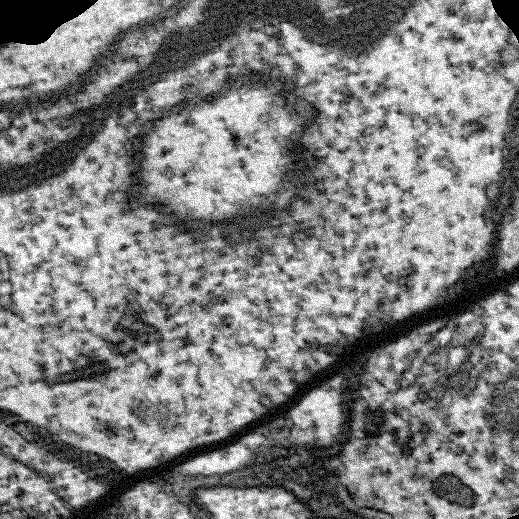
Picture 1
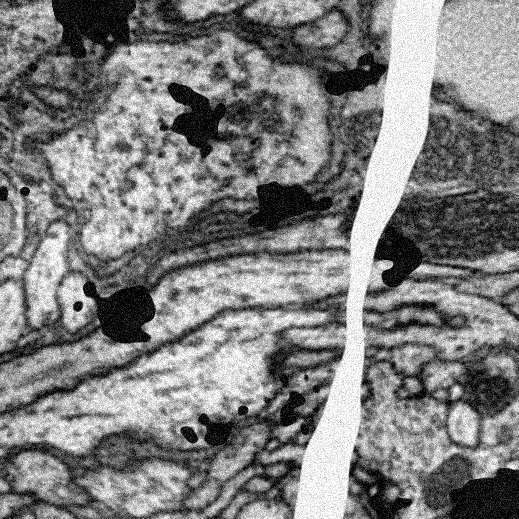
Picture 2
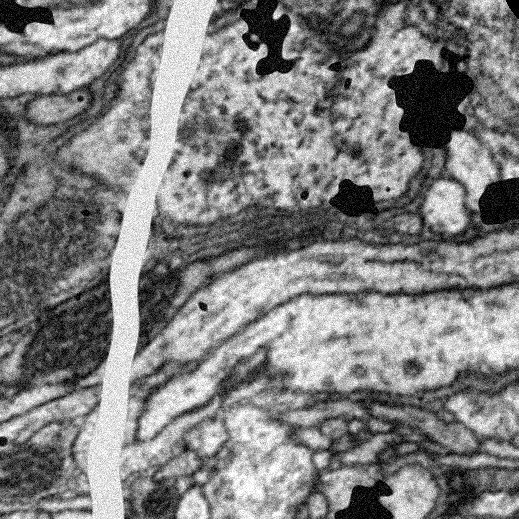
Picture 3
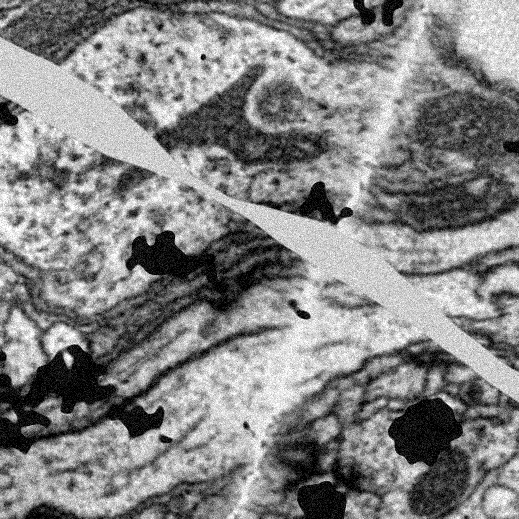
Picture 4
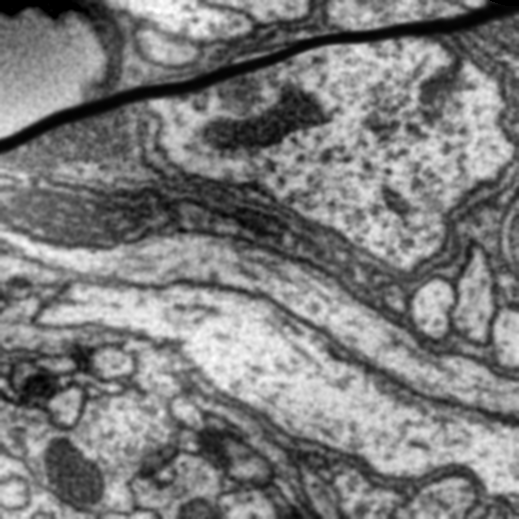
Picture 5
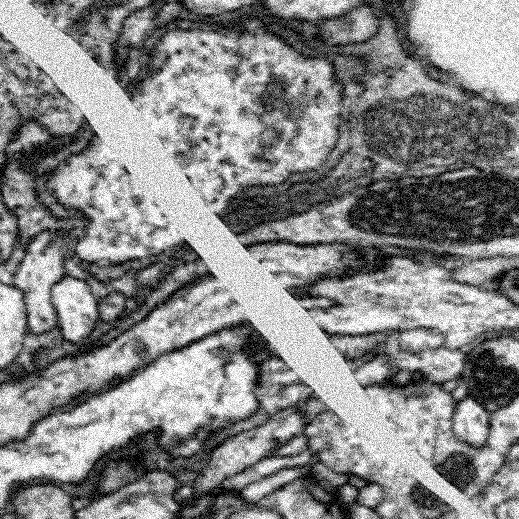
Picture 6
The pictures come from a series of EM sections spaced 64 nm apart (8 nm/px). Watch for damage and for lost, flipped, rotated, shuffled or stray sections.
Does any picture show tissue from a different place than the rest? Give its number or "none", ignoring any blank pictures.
1

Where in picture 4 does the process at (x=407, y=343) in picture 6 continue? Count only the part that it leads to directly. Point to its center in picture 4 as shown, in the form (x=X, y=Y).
(x=408, y=381)

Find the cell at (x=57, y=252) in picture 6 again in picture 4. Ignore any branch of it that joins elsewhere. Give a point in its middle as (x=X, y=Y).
(x=24, y=362)

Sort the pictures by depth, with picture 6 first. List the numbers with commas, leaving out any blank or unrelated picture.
6, 2, 3, 5, 4

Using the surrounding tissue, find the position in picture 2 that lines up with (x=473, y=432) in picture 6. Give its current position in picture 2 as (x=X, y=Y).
(x=469, y=440)

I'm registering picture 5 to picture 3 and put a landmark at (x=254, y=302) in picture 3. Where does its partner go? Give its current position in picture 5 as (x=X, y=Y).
(x=222, y=271)

